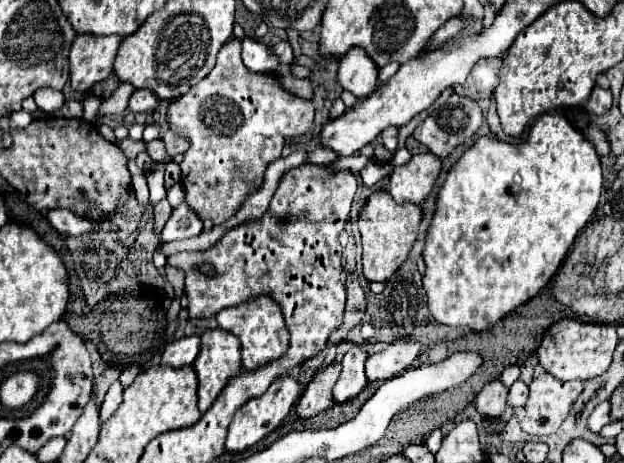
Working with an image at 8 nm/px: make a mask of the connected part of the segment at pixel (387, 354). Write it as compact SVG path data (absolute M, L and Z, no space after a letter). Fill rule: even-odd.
M396 341L370 355L366 361L368 381L386 381L402 375L424 349L426 345L420 341Z

